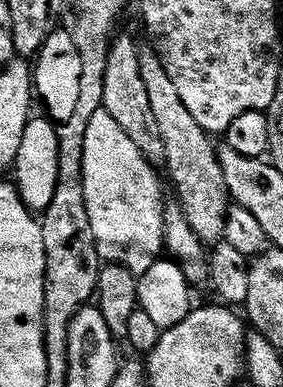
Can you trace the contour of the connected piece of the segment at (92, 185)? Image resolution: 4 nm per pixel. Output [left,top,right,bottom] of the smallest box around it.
[82,109,165,277]

